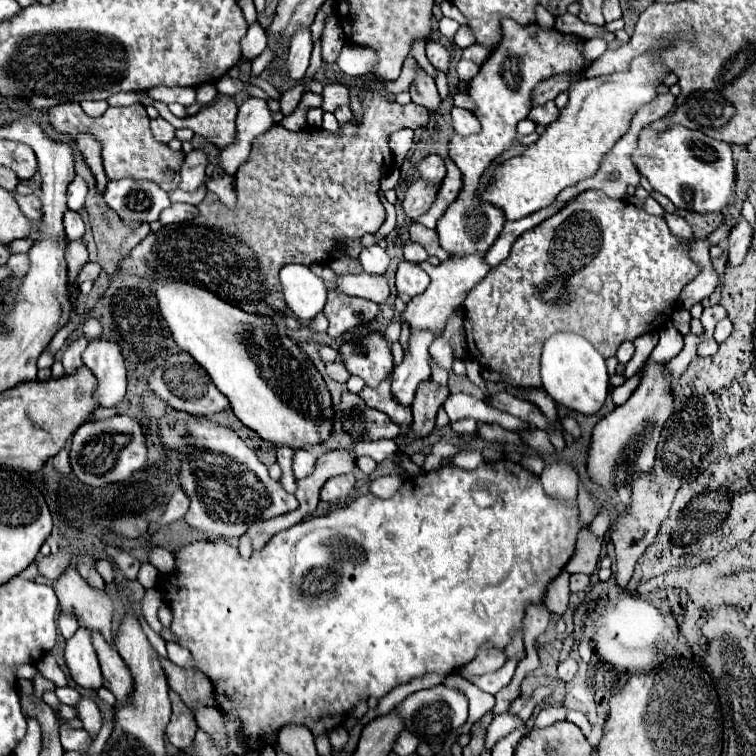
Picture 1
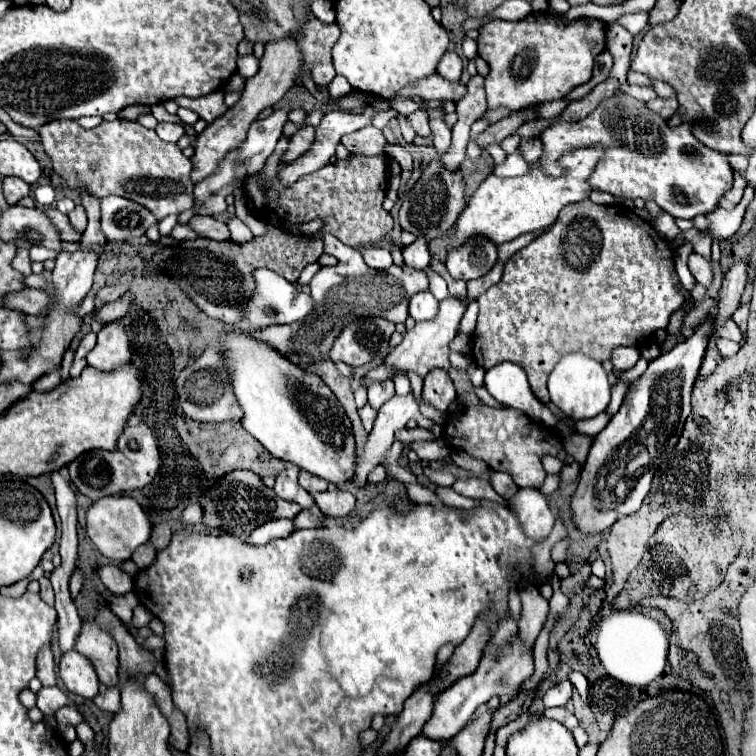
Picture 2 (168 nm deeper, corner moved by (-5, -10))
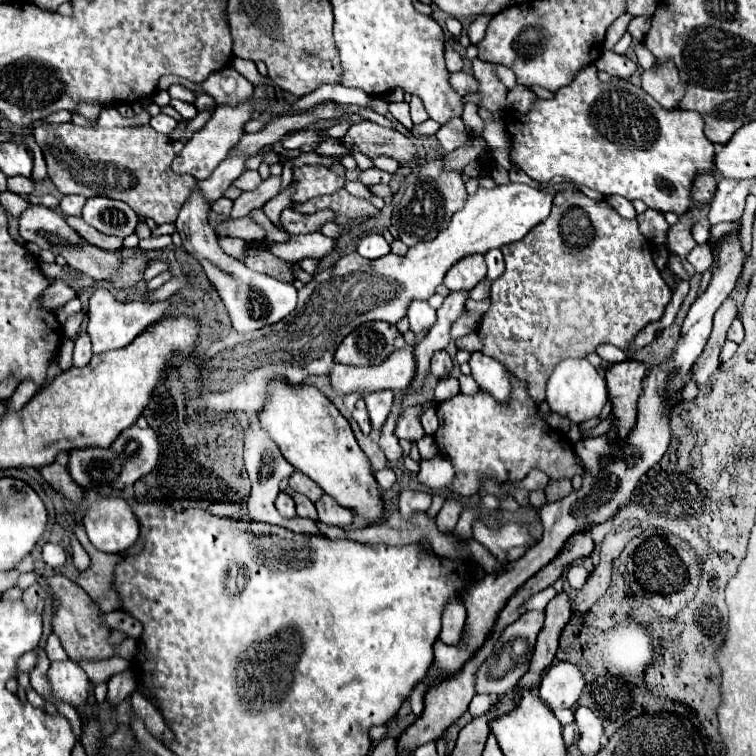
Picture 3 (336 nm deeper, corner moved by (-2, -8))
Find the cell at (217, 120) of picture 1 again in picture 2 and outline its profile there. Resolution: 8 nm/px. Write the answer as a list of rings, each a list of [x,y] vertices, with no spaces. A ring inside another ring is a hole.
[[[222,90],[210,92],[210,94],[200,96],[200,98],[184,98],[184,96],[180,96],[180,98],[176,98],[176,104],[198,112],[200,118],[206,124],[212,124],[218,116],[224,116],[226,110],[228,110],[228,106],[224,104],[224,92]]]

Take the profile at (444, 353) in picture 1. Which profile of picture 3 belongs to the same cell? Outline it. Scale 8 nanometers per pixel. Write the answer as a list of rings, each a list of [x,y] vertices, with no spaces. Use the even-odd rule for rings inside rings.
[[[473,332],[473,334],[467,334],[463,338],[457,340],[457,348],[461,350],[467,350],[467,352],[475,352],[475,350],[481,350],[481,338]]]

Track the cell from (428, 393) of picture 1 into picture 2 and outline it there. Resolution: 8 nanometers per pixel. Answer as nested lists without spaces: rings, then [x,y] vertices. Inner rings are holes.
[[[436,368],[432,370],[426,378],[424,378],[424,390],[422,390],[422,400],[434,408],[446,408],[450,410],[450,406],[456,400],[456,390],[452,386],[452,380],[448,376],[448,372]]]

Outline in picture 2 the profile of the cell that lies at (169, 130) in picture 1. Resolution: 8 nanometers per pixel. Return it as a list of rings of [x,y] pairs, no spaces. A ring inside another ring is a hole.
[[[158,122],[158,126],[154,130],[162,140],[172,142],[172,144],[176,144],[184,136],[184,128],[178,124],[170,124],[170,122]]]

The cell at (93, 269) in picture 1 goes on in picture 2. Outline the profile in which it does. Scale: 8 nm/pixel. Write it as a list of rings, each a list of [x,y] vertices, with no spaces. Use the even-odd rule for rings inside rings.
[[[122,280],[122,286],[104,286],[96,292],[96,298],[100,298],[102,302],[114,302],[122,296],[122,292],[128,288],[128,280]]]

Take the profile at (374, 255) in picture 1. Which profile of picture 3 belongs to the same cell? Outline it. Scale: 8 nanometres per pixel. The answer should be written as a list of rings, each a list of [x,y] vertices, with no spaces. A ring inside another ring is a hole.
[[[369,234],[359,242],[357,252],[369,260],[375,260],[375,258],[389,254],[391,248],[389,248],[389,242],[381,234]]]

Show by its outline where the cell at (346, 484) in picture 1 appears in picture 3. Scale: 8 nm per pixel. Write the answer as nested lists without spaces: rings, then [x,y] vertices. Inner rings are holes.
[[[323,494],[323,498],[315,504],[317,506],[317,512],[319,512],[319,522],[327,524],[327,526],[339,526],[339,528],[345,528],[351,524],[353,520],[353,514],[351,510],[339,506],[331,496]]]

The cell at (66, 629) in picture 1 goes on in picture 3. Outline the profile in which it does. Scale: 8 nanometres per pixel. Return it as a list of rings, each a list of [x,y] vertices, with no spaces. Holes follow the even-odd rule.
[[[49,636],[47,638],[47,644],[45,644],[45,652],[47,652],[47,658],[53,662],[53,660],[67,660],[67,652],[61,648],[61,642],[57,636]]]

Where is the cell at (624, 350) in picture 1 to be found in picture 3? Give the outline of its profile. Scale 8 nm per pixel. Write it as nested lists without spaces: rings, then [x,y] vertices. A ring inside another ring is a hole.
[[[601,344],[601,346],[597,346],[595,352],[601,356],[601,360],[605,360],[605,362],[609,362],[609,364],[625,362],[625,360],[627,360],[627,354],[625,354],[621,348],[613,346],[613,344]]]

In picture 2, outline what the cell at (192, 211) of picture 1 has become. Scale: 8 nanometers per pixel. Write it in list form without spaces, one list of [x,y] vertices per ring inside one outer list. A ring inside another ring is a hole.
[[[192,216],[188,226],[198,232],[204,238],[212,238],[212,240],[228,240],[230,238],[230,230],[224,222],[212,218],[212,216]]]

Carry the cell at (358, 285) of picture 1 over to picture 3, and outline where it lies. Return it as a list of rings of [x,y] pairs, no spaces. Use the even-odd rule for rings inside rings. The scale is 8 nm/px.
[[[507,184],[493,190],[479,188],[465,206],[453,214],[449,226],[431,242],[419,242],[417,246],[409,248],[405,256],[387,254],[377,260],[367,260],[357,252],[347,254],[337,260],[337,264],[329,270],[323,270],[313,276],[309,284],[299,290],[299,304],[293,314],[283,318],[273,326],[265,326],[261,330],[239,334],[231,330],[225,340],[215,342],[203,360],[201,366],[201,396],[205,404],[213,410],[245,410],[251,412],[259,408],[267,398],[267,384],[273,378],[283,378],[285,382],[299,386],[307,376],[323,376],[329,374],[333,368],[333,354],[343,338],[355,330],[355,326],[365,324],[369,320],[385,320],[389,324],[397,324],[409,308],[409,302],[429,300],[435,294],[435,288],[443,284],[447,270],[465,256],[471,254],[485,254],[493,248],[501,248],[503,244],[511,244],[521,240],[533,226],[543,222],[551,212],[553,194],[533,194],[533,188],[527,184]]]

